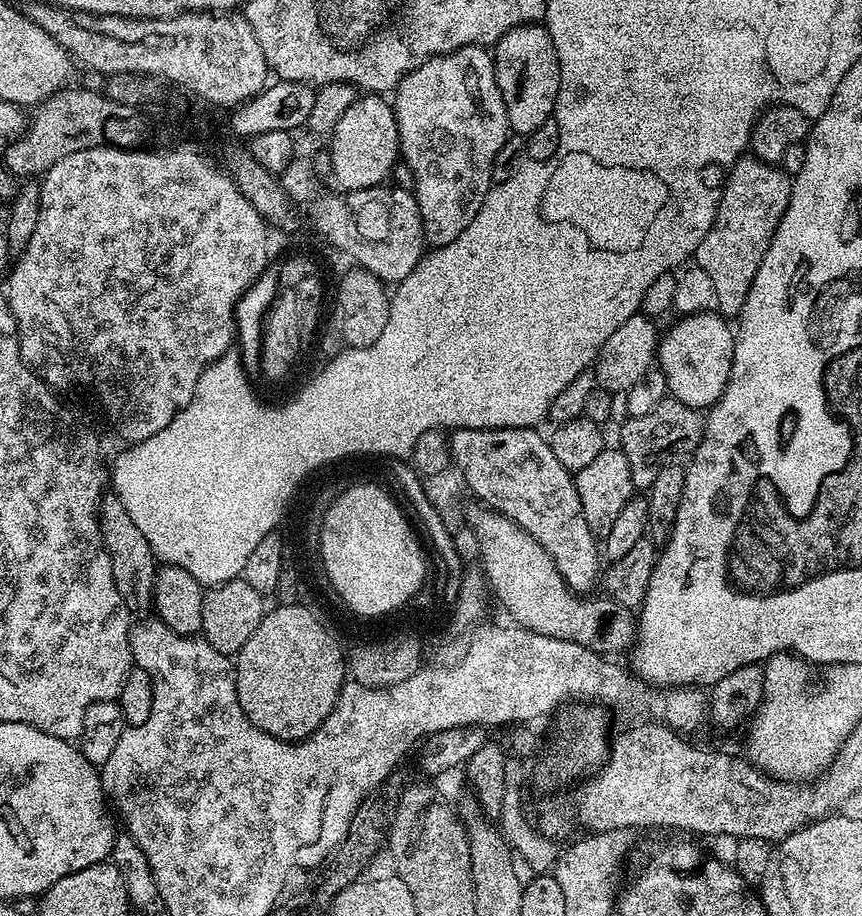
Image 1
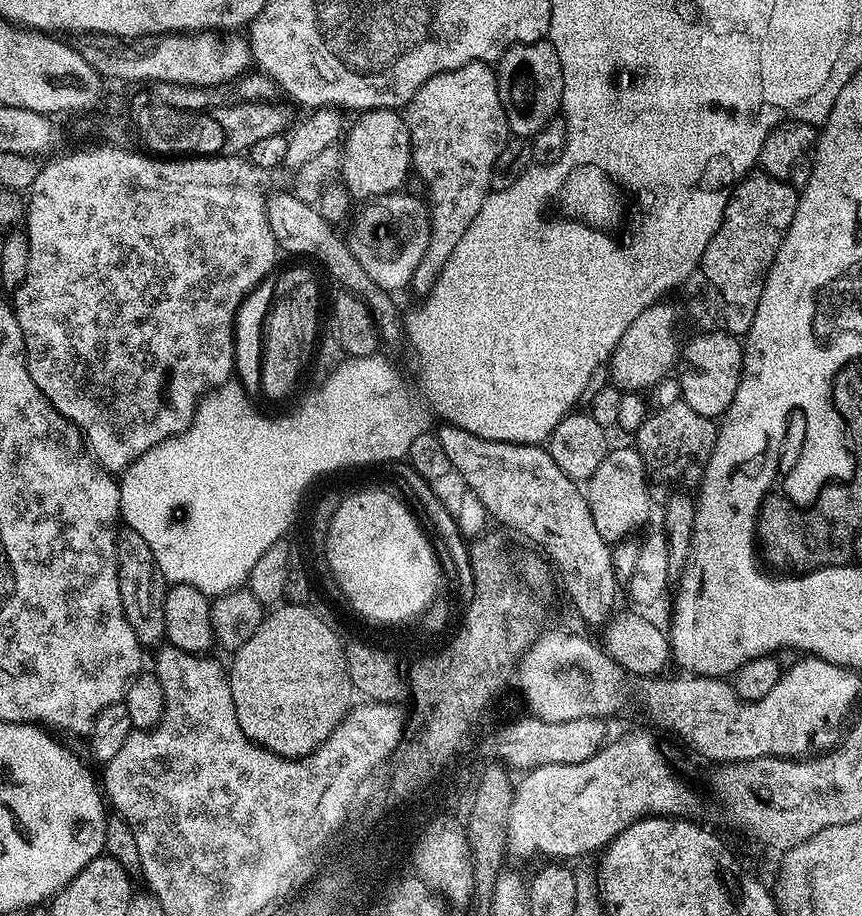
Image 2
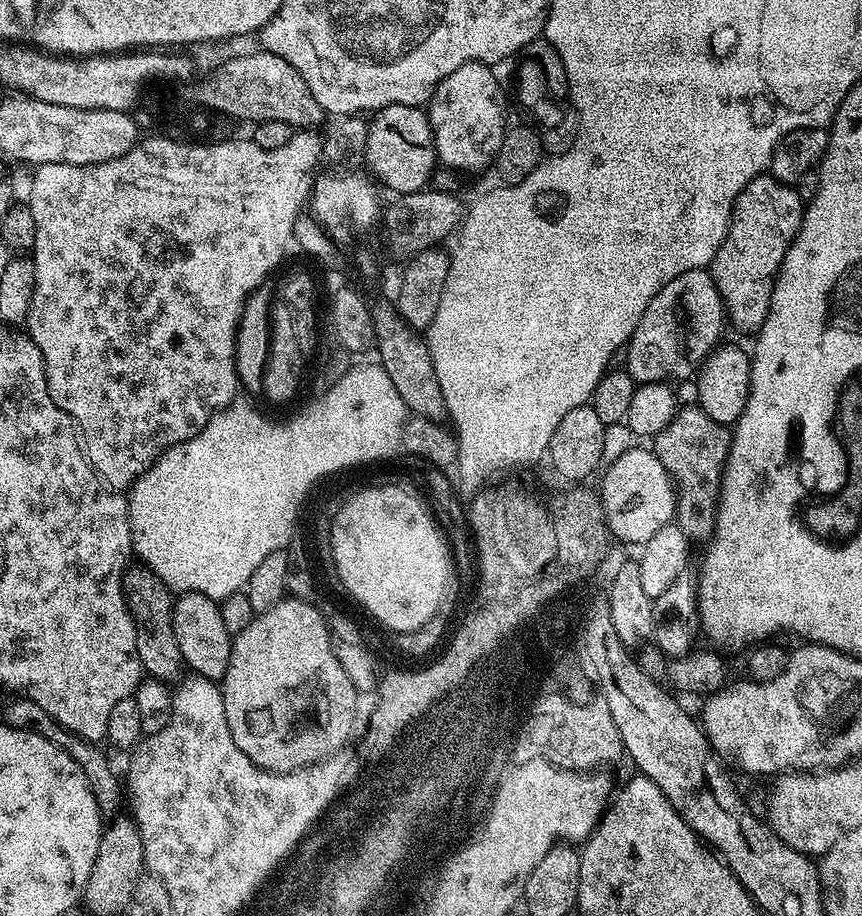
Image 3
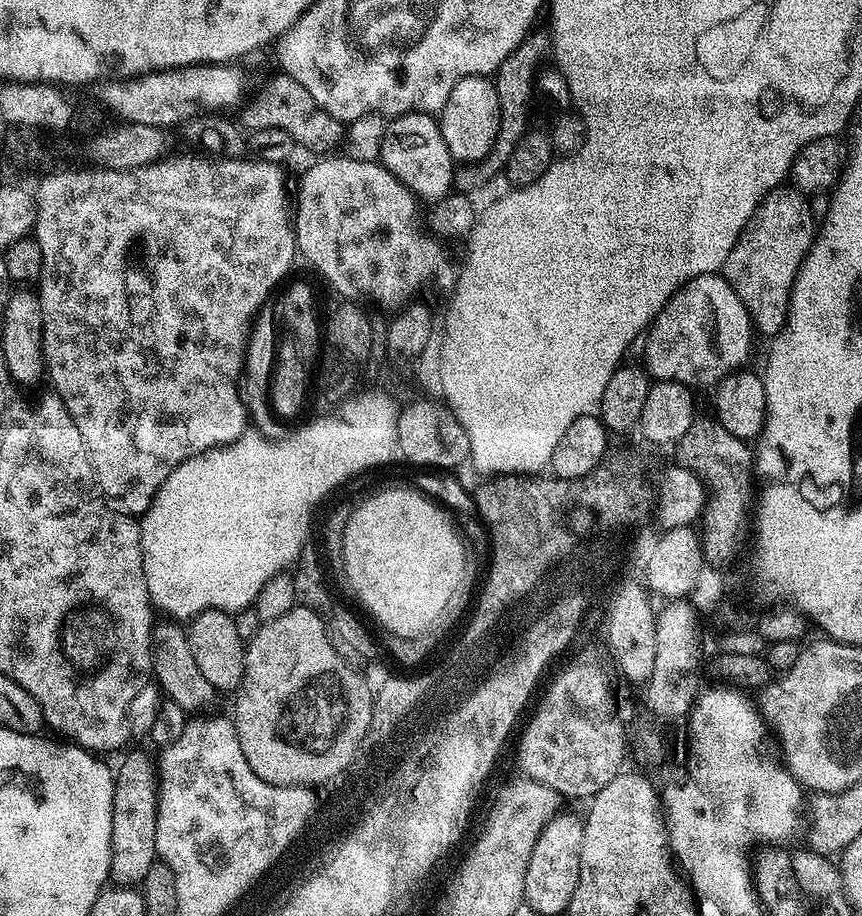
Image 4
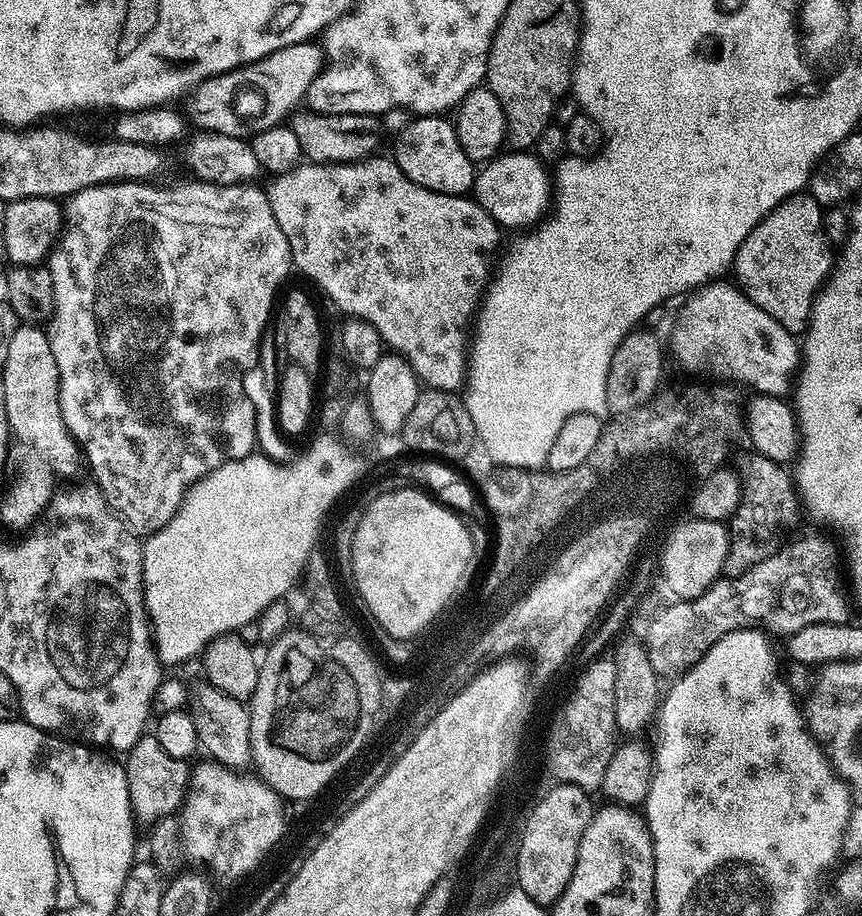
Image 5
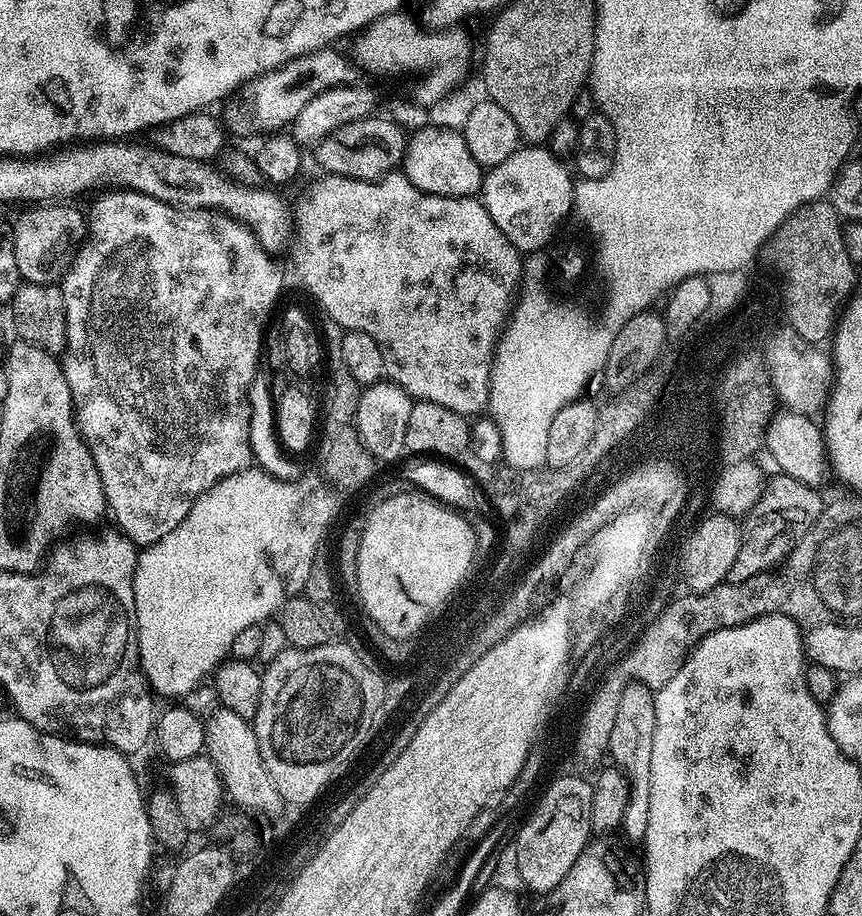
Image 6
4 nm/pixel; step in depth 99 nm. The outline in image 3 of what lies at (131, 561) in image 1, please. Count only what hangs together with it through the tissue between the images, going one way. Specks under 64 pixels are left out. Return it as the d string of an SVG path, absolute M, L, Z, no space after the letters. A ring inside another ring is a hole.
M132 566L124 576L124 599L128 601L128 610L136 624L141 669L154 680L179 681L185 675L186 665L182 650L178 650L178 641L174 639L173 593L148 568Z

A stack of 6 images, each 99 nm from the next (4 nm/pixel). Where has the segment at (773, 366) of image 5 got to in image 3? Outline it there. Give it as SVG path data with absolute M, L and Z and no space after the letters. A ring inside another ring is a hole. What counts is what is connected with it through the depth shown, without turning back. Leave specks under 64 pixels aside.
M690 270L671 280L646 306L626 345L626 371L637 385L691 380L721 343L724 324L724 299L718 294L718 286L714 286L711 271Z

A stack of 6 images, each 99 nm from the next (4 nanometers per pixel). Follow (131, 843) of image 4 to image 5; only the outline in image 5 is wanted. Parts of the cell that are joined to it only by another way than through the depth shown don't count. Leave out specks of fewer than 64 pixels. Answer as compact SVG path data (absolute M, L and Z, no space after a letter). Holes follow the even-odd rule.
M145 734L140 736L138 742L134 742L134 746L128 749L122 763L126 774L126 786L130 796L132 814L139 823L141 820L145 826L151 826L157 820L161 820L162 817L173 815L184 803L184 793L188 790L188 777L190 775L189 761L170 758L170 754L166 754L166 750L162 750L162 746L158 746L156 735Z

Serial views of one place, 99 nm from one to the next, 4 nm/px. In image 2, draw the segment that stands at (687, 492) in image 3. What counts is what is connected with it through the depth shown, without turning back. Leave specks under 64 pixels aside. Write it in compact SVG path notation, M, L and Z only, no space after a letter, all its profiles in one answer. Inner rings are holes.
M683 402L676 405L657 407L648 414L641 426L634 433L634 447L639 452L644 468L653 481L661 480L664 484L677 484L677 489L695 489L704 476L704 468L708 464L710 454L714 450L714 442L718 424L711 416L697 414Z

